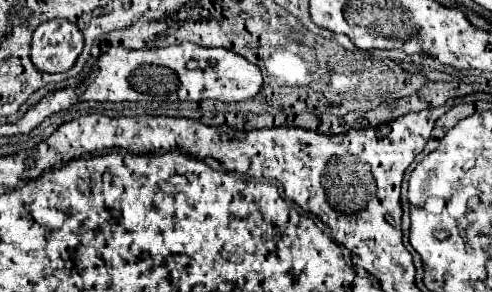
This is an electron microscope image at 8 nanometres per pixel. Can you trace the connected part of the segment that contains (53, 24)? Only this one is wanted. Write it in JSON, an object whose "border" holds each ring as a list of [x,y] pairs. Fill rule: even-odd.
{"border":[[[49,19],[33,33],[31,59],[45,73],[69,71],[83,51],[83,33],[67,19]]]}

